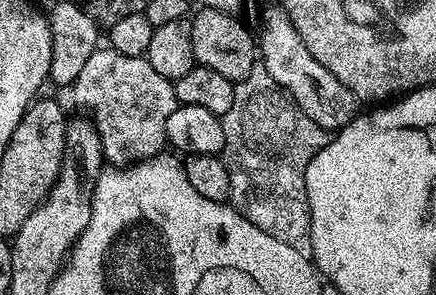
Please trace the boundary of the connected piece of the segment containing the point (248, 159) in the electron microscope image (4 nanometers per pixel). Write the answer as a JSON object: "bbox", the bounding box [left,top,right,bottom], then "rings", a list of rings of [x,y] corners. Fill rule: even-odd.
{"bbox":[220,64,328,259],"rings":[[[255,64],[238,82],[234,83],[232,108],[221,115],[224,128],[224,148],[220,155],[222,163],[228,168],[228,184],[230,185],[229,205],[239,210],[256,228],[268,232],[268,236],[276,236],[276,240],[284,240],[288,248],[296,248],[300,256],[313,259],[312,240],[310,239],[310,205],[306,191],[306,173],[308,164],[320,148],[328,141],[328,132],[316,124],[316,120],[308,120],[282,87],[272,80],[266,69]]]}

